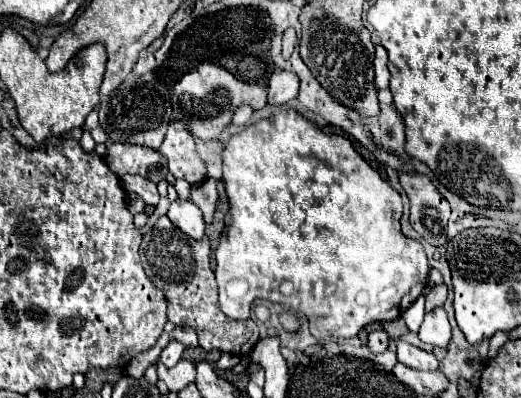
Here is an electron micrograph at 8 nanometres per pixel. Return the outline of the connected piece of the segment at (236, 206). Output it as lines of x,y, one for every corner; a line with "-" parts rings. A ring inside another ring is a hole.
278,111
272,119
262,119
258,125
248,125
240,133
232,135
226,149
224,149
224,185
230,201
230,211
224,217
226,229
222,233
220,245
216,249
216,281
220,289
220,307
232,319
248,319
250,303
258,297
268,299
272,303
284,305
300,315
306,315
310,321
310,333
316,339
350,339
356,337
358,331
374,321
392,321
398,319
424,291
430,265
426,259
426,251
422,243
408,239
400,231
400,217
402,217
402,195
380,177
380,173
364,161
364,157
354,149
348,137
342,135
326,135
324,131
316,129
312,121
306,121
296,111

